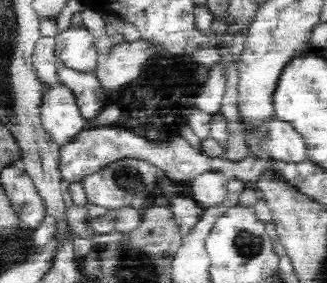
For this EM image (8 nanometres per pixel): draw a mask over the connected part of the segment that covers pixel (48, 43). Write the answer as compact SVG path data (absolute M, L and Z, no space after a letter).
M42 36L36 40L32 58L33 65L38 69L40 83L46 82L54 86L59 81L57 76L57 66L59 61L56 58L55 51L55 36Z

